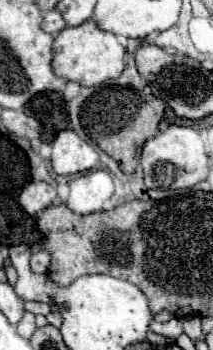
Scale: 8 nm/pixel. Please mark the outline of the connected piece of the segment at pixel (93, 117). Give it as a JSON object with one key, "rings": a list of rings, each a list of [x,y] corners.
{"rings":[[[108,84],[108,86],[96,88],[96,92],[82,104],[80,122],[84,126],[86,136],[92,142],[96,142],[108,156],[112,156],[118,162],[118,166],[120,166],[120,170],[124,174],[132,174],[136,170],[138,162],[140,162],[138,158],[140,158],[140,152],[142,152],[144,142],[148,138],[152,138],[156,134],[156,130],[158,130],[158,124],[160,124],[160,120],[164,116],[164,106],[166,104],[160,98],[152,96],[150,90],[146,94],[146,90],[134,90],[134,88],[122,88],[122,86],[116,86],[116,84]]]}

